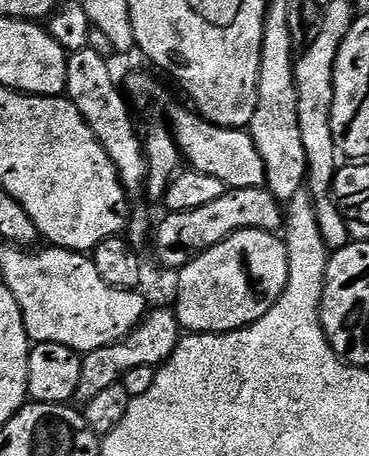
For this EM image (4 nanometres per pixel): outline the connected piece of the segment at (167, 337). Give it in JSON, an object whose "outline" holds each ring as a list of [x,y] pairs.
{"outline":[[[170,307],[148,311],[135,331],[115,344],[105,346],[101,350],[86,353],[81,359],[81,379],[77,381],[75,400],[86,406],[97,394],[101,394],[108,386],[120,383],[133,366],[149,366],[158,369],[159,365],[171,357],[173,350],[179,345],[181,329],[179,319]]]}

